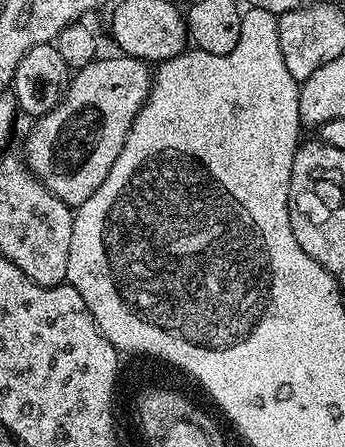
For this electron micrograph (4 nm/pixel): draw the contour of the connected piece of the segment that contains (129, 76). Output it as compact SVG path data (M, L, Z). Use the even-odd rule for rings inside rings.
M114 53L111 59L102 58L95 57L88 65L73 72L60 105L56 105L56 109L52 109L47 115L41 116L26 139L26 164L52 194L60 197L60 201L64 201L72 209L77 209L81 203L88 201L88 197L92 197L92 193L96 193L96 189L104 185L108 169L112 169L116 157L120 157L120 149L124 149L124 141L140 109L145 105L146 98L150 96L151 64L121 53Z

